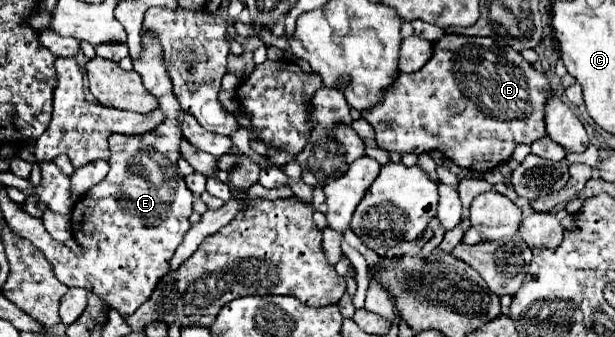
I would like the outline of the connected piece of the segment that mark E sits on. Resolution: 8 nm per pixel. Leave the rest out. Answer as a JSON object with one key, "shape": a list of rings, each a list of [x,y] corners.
{"shape":[[[141,28],[141,54],[133,60],[133,70],[141,74],[143,86],[159,100],[161,110],[167,114],[167,120],[157,126],[153,132],[127,136],[127,134],[113,134],[109,138],[111,150],[111,170],[109,174],[93,186],[77,204],[71,214],[71,232],[77,244],[83,248],[83,254],[69,254],[67,248],[63,250],[43,250],[47,260],[53,264],[57,278],[67,286],[81,286],[89,292],[97,294],[109,308],[117,310],[123,318],[131,316],[145,300],[149,300],[153,288],[157,286],[159,278],[169,270],[169,260],[183,240],[185,232],[189,230],[189,216],[191,216],[191,192],[185,186],[181,174],[177,172],[179,160],[179,140],[181,128],[177,122],[179,102],[171,90],[171,78],[167,74],[163,62],[163,48],[159,48],[159,38],[155,32]]]}

